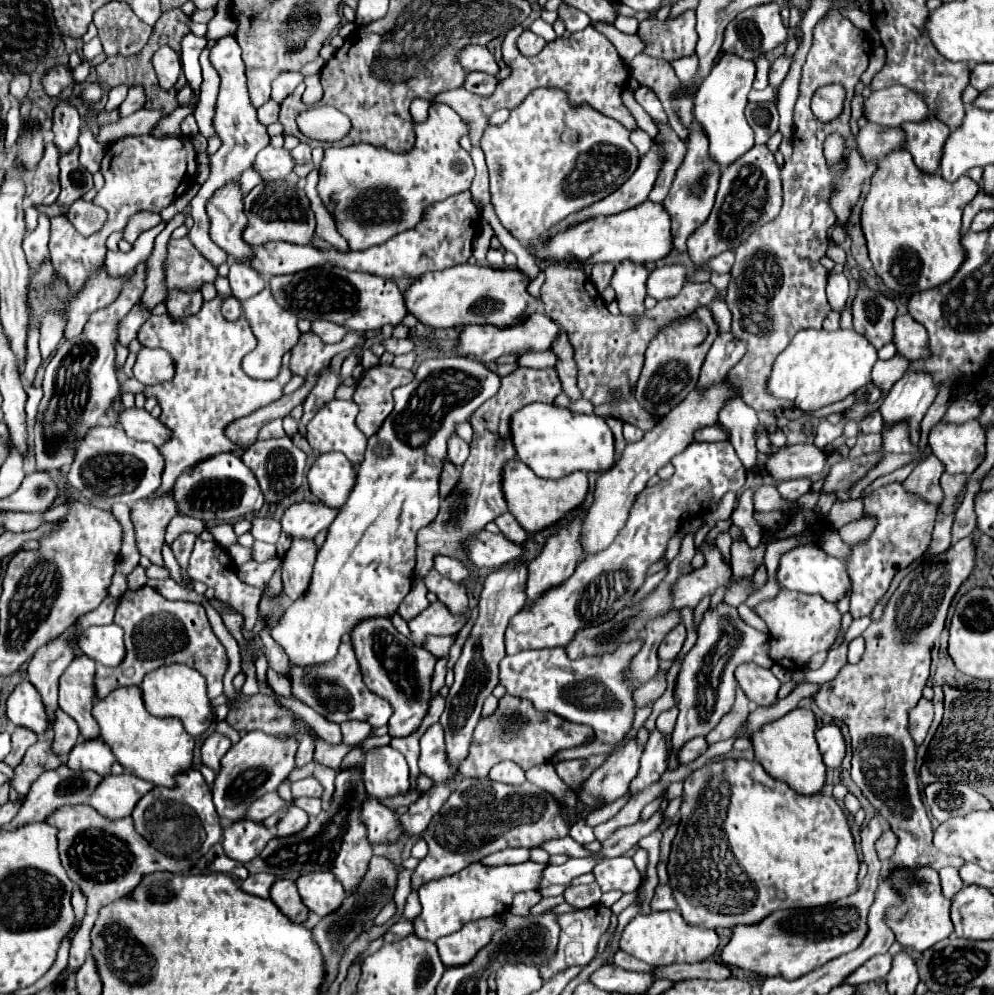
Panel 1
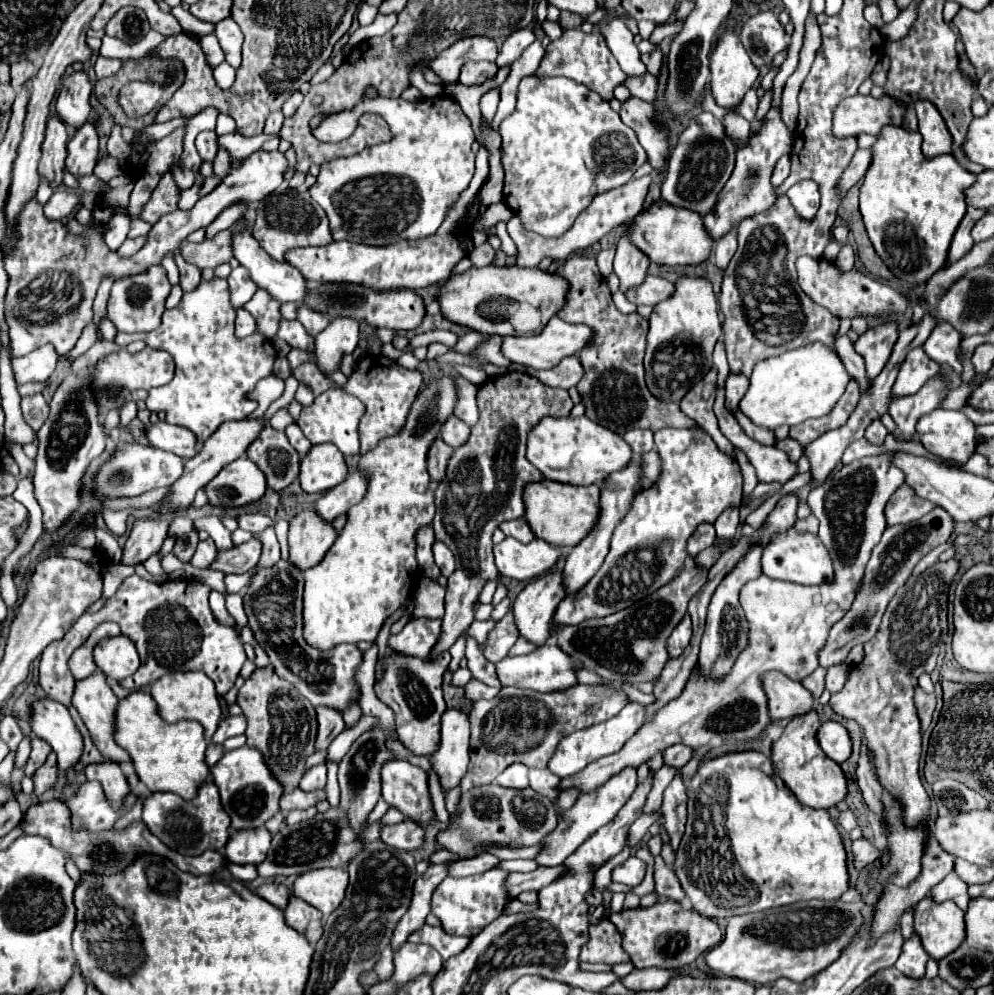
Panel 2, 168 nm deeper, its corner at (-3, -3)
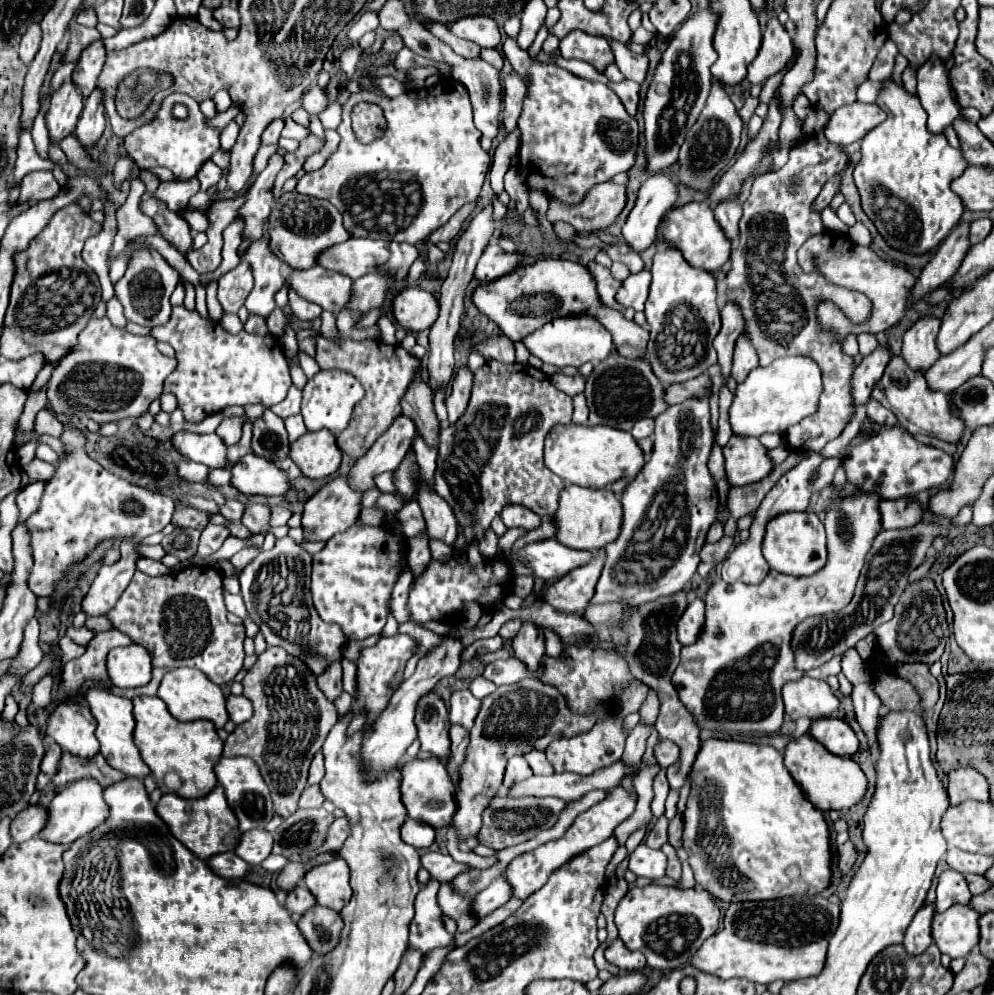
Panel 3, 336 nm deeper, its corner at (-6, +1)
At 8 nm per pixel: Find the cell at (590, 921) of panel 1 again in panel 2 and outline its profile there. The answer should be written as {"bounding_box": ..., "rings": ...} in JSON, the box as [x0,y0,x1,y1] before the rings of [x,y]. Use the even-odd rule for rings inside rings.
{"bounding_box":[580,918,630,966],"rings":[[[604,918],[598,926],[590,926],[590,940],[582,948],[580,960],[582,962],[604,962],[610,966],[620,964],[620,962],[630,962],[628,954],[622,950],[620,934],[608,918]]]}

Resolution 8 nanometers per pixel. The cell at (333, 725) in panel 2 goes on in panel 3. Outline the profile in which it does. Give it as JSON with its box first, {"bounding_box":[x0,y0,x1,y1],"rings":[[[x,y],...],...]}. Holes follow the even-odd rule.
{"bounding_box":[317,662,343,702],"rings":[[[337,662],[337,666],[329,666],[329,670],[325,670],[325,674],[321,674],[321,678],[317,678],[317,686],[329,702],[335,702],[343,694],[341,664]]]}

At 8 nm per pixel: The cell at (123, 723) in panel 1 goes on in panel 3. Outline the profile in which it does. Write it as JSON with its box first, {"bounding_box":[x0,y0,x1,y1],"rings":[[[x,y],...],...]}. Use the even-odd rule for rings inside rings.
{"bounding_box":[133,696,223,798],"rings":[[[135,696],[133,698],[133,716],[135,716],[135,746],[139,748],[143,762],[151,768],[151,776],[155,778],[157,786],[167,792],[163,784],[163,776],[167,772],[177,772],[181,776],[181,788],[175,794],[183,798],[203,798],[213,786],[217,784],[213,766],[221,758],[223,740],[219,740],[213,722],[209,720],[191,720],[179,722],[175,720],[165,702],[159,696]]]}

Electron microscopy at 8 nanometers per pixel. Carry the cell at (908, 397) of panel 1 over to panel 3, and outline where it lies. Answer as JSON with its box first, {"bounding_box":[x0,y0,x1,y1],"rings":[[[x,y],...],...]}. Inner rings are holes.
{"bounding_box":[903,316,941,372],"rings":[[[925,316],[919,318],[903,336],[903,360],[917,372],[927,372],[941,356],[941,352],[937,350],[937,334],[939,334],[939,326],[941,320],[935,316]]]}

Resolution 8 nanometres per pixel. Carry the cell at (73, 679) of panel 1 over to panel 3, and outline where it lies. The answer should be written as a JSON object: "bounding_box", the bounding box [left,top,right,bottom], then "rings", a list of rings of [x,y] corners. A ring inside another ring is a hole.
{"bounding_box":[85,688,149,778],"rings":[[[93,688],[85,694],[85,702],[91,710],[91,714],[95,716],[97,720],[97,740],[101,744],[101,754],[105,756],[105,760],[121,770],[125,776],[133,776],[133,778],[145,778],[149,776],[149,768],[147,764],[143,762],[137,746],[133,744],[133,728],[135,728],[135,720],[133,720],[133,704],[131,700],[127,698],[121,698],[121,696],[115,696],[111,694],[109,690],[103,690],[103,688]]]}

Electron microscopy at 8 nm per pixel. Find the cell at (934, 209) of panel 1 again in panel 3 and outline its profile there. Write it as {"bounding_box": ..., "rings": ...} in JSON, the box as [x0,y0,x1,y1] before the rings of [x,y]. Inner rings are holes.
{"bounding_box":[853,82,969,254],"rings":[[[883,82],[877,104],[887,112],[887,120],[875,126],[861,144],[861,160],[853,178],[861,194],[863,210],[885,242],[905,254],[929,254],[959,224],[965,206],[949,188],[961,172],[969,168],[961,150],[951,148],[945,136],[927,132],[927,114],[911,96],[893,82]]]}

